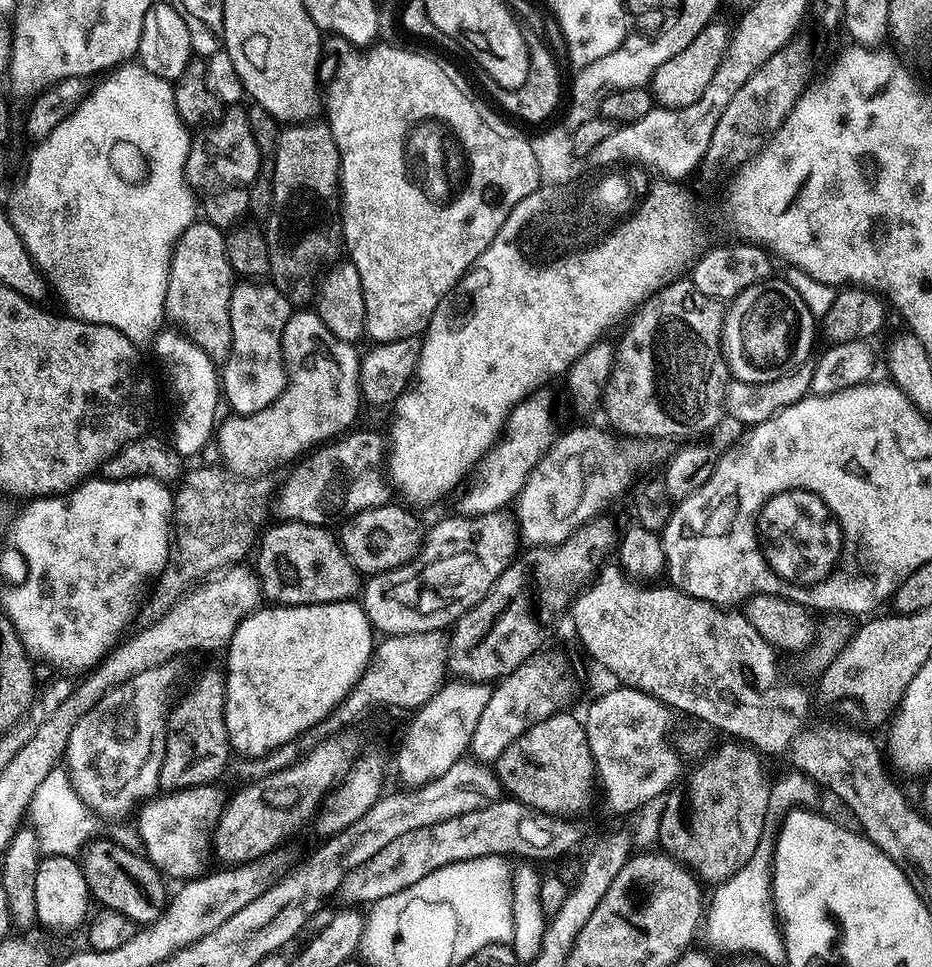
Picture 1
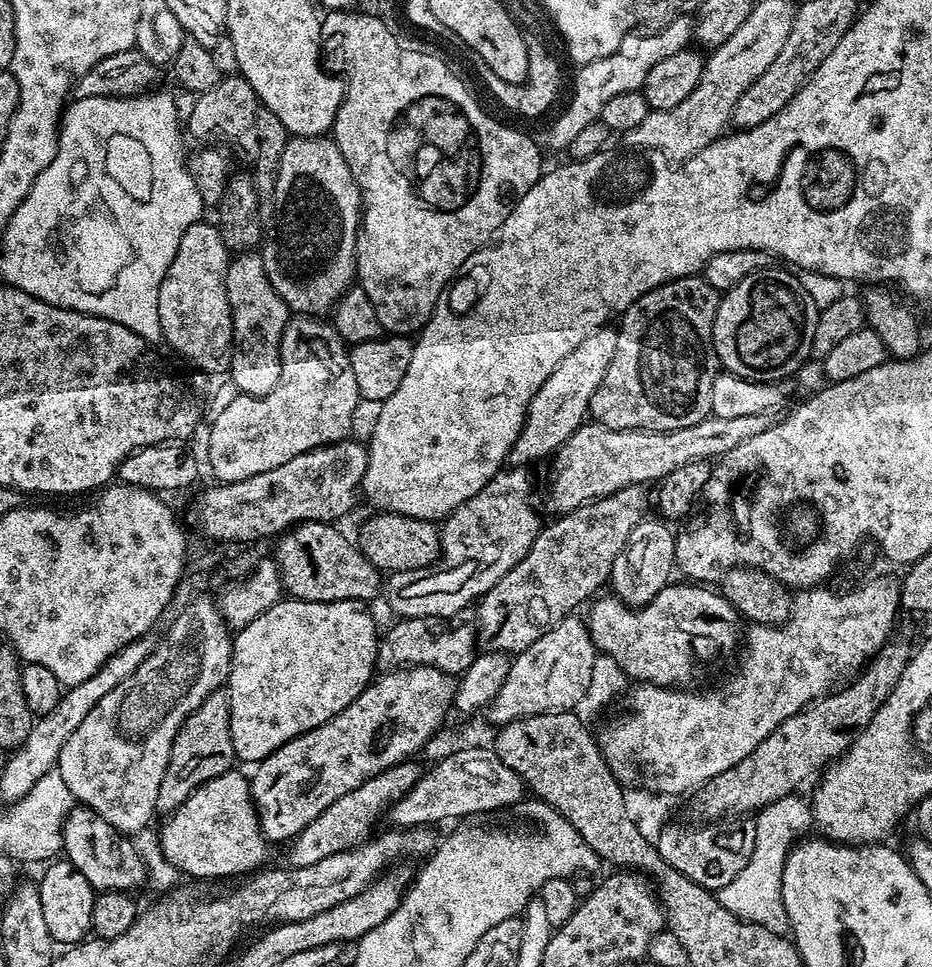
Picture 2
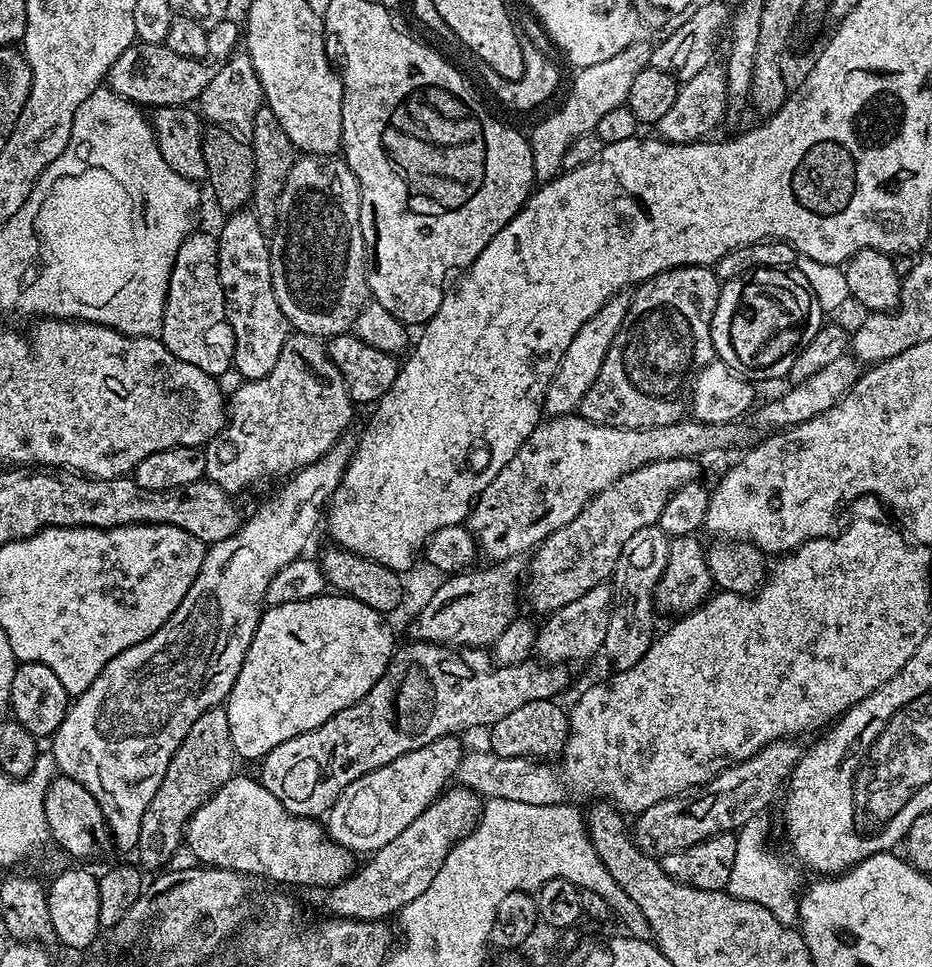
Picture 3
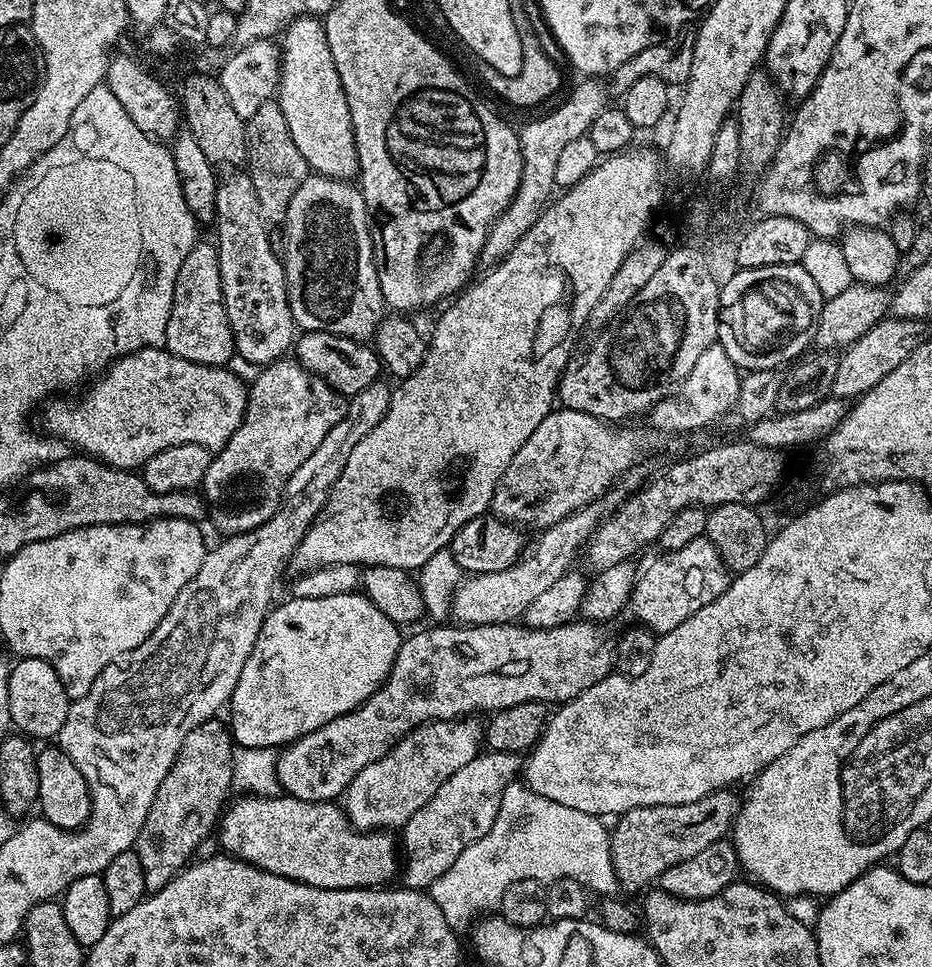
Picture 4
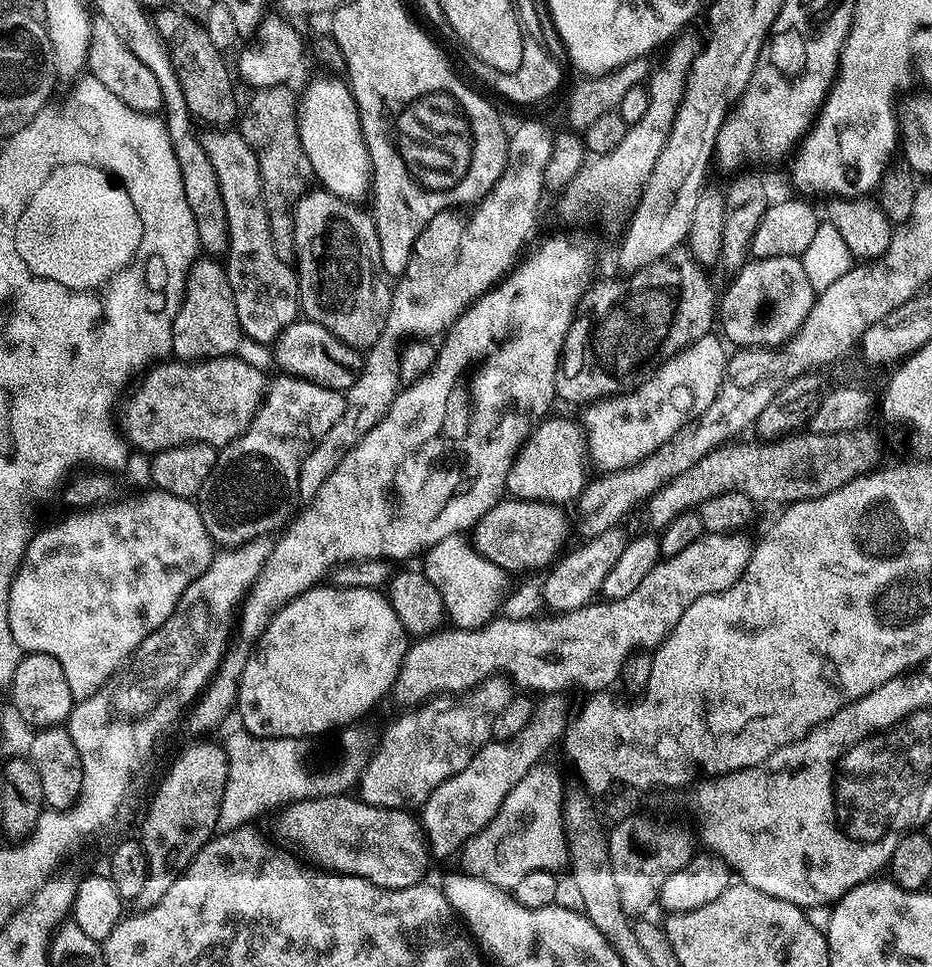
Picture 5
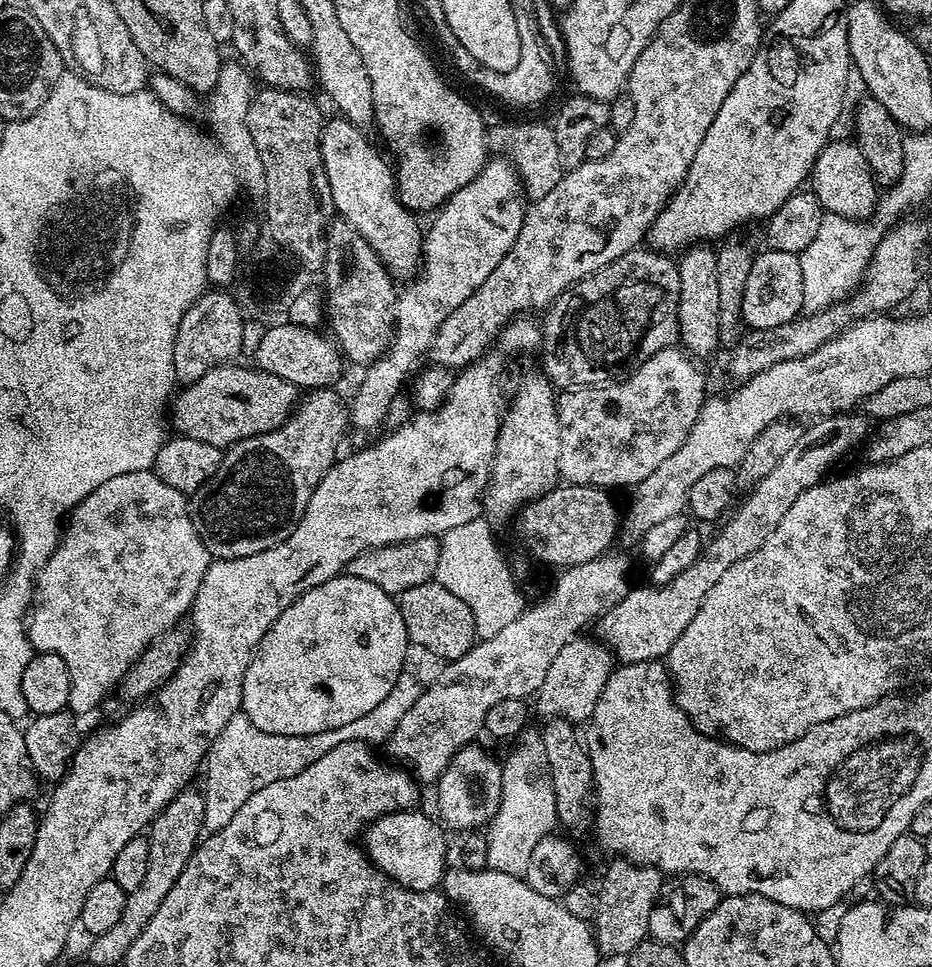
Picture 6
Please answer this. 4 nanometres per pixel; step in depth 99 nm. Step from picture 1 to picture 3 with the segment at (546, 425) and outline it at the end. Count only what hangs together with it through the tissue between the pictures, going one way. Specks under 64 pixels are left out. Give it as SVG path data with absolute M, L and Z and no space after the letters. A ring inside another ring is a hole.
M627 291L611 296L602 310L598 310L598 314L587 320L578 334L574 334L574 342L566 346L566 354L562 354L562 362L558 362L558 370L544 395L544 410L549 417L570 415L579 409L582 398L586 398L586 390L594 386L594 378L598 378L598 370L602 370L602 362L606 362L606 354L610 350L610 342L614 342L614 334L618 334L626 318L629 299Z

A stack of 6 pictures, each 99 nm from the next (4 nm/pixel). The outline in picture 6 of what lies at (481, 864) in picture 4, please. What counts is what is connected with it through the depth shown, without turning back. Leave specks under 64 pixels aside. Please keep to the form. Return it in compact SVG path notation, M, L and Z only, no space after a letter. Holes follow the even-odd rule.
M539 738L523 740L519 741L521 744L513 750L508 761L503 761L504 789L501 792L501 804L486 825L486 864L496 872L527 873L534 846L538 846L538 842L542 842L542 838L549 835L558 824L554 790L547 775L541 774L541 761L544 760L542 742Z

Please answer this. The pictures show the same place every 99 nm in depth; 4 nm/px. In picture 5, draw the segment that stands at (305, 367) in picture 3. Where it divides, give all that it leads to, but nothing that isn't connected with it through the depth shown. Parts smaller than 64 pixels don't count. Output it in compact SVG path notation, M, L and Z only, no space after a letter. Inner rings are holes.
M280 374L277 375L277 377L277 380L273 379L271 383L269 383L264 402L260 405L260 409L257 410L251 426L248 427L237 440L232 440L226 447L219 449L214 470L210 470L210 478L206 478L206 482L202 482L200 493L194 498L198 514L202 514L202 522L206 525L206 534L212 539L213 545L223 546L228 550L237 548L240 544L248 544L251 540L271 537L271 532L273 532L273 534L279 533L281 529L292 520L298 508L296 500L299 501L301 499L300 471L302 470L304 459L308 457L316 443L328 433L330 426L334 426L334 422L338 422L338 418L342 418L342 410L344 409L343 392L335 392L329 388L323 388L309 380L300 380L297 376Z

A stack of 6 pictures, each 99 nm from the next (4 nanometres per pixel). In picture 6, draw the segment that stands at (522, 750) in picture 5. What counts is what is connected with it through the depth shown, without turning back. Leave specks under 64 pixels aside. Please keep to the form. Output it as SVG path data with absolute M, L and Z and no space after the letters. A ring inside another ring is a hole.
M581 634L576 639L566 642L562 650L558 650L558 658L550 662L550 670L546 670L546 678L534 703L544 718L559 718L573 722L591 721L594 706L598 706L598 698L606 686L608 676L614 667L612 649L599 639L587 640Z

